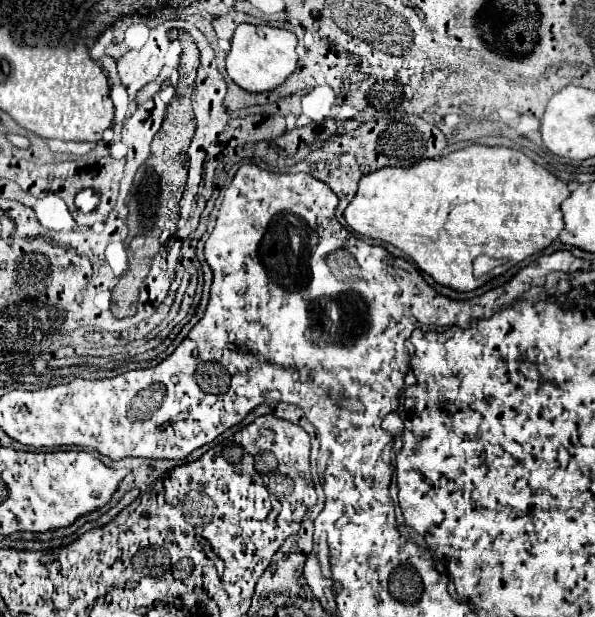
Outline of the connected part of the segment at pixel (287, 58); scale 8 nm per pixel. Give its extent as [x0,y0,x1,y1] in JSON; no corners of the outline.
[227,23,297,93]

